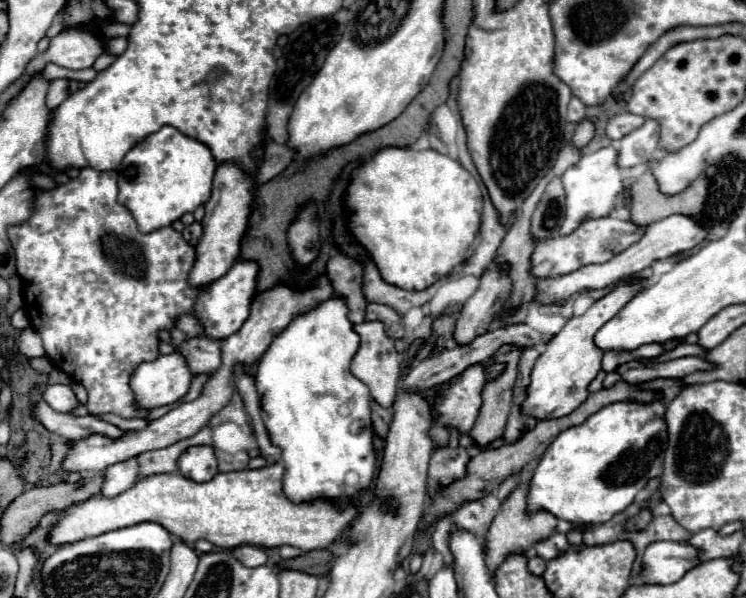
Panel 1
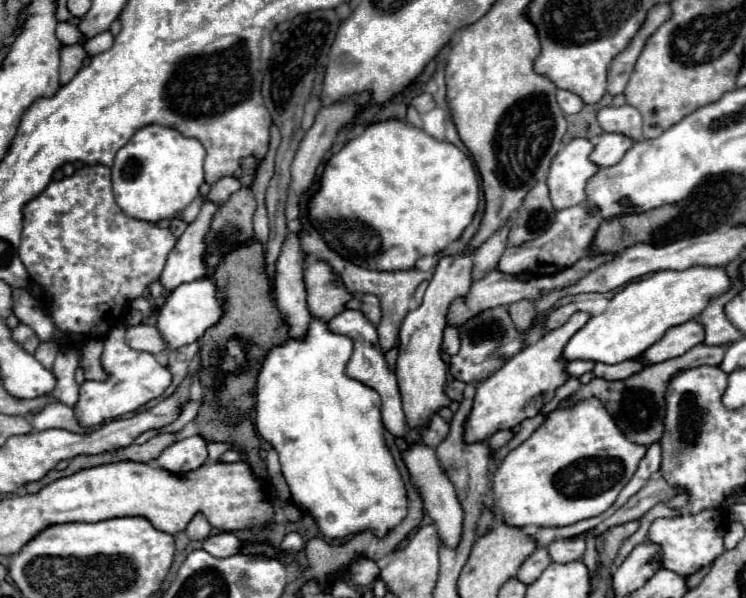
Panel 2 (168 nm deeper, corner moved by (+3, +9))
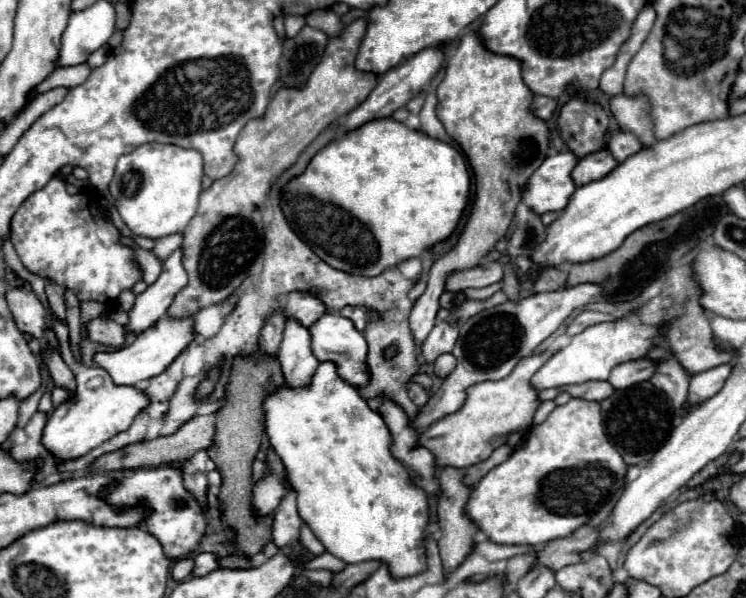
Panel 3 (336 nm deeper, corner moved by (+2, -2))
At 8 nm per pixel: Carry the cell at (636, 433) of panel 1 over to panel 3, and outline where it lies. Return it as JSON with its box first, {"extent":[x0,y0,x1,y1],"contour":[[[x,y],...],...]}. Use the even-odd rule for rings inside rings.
{"extent":[467,399,627,547],"contour":[[[571,399],[569,403],[555,407],[541,425],[531,427],[527,439],[511,453],[505,463],[493,467],[475,485],[467,501],[467,515],[491,541],[501,545],[541,547],[553,539],[569,537],[625,487],[627,463],[607,441],[599,413],[601,405],[597,401],[585,399]]]}

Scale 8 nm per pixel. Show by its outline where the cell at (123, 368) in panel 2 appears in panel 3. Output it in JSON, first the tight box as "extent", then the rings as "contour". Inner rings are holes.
{"extent":[41,311,151,459],"contour":[[[51,311],[47,313],[47,319],[55,327],[55,335],[61,345],[61,357],[65,359],[65,363],[69,365],[69,369],[75,375],[77,391],[75,391],[73,403],[65,403],[53,411],[53,415],[49,417],[49,421],[43,429],[41,443],[59,459],[75,459],[75,457],[87,455],[91,449],[95,449],[99,443],[111,439],[113,435],[127,431],[127,427],[131,427],[133,419],[143,409],[149,407],[151,399],[145,391],[141,391],[137,387],[115,385],[111,375],[107,375],[107,371],[103,371],[101,367],[85,367],[85,365],[77,363],[69,344],[68,326],[64,325],[63,321],[57,315],[53,315]]]}

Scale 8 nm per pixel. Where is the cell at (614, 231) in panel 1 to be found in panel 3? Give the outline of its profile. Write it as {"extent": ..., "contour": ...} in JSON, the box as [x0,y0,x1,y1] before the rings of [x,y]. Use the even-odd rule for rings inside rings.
{"extent":[447,261,503,291],"contour":[[[485,261],[471,271],[453,273],[447,279],[447,291],[461,291],[467,287],[485,287],[503,281],[503,265],[497,261]]]}

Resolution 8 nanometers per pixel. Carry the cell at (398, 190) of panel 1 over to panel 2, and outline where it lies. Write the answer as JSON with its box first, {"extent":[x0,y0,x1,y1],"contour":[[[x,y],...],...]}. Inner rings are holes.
{"extent":[306,120,480,268],"contour":[[[384,120],[384,122],[368,124],[360,136],[348,140],[348,142],[326,162],[318,192],[316,192],[312,198],[308,198],[308,202],[306,202],[306,216],[308,216],[310,224],[316,228],[316,232],[324,238],[324,242],[326,242],[336,254],[340,254],[342,258],[350,260],[352,264],[358,264],[358,266],[362,266],[362,268],[414,268],[414,264],[416,264],[416,260],[418,260],[420,256],[436,254],[438,250],[446,248],[446,246],[452,244],[456,238],[460,238],[460,234],[464,232],[464,228],[466,228],[466,226],[472,222],[472,218],[474,218],[474,212],[476,212],[476,208],[478,208],[478,194],[480,194],[478,176],[476,176],[474,164],[472,164],[472,160],[466,156],[466,152],[462,152],[460,148],[456,148],[456,146],[450,144],[450,142],[442,142],[442,140],[432,138],[432,136],[426,134],[424,130],[412,126],[410,122],[404,122],[404,120]]]}

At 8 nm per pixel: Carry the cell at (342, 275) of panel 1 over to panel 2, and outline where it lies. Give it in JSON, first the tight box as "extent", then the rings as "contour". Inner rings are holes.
{"extent":[304,258,352,322],"contour":[[[308,258],[304,266],[304,286],[308,294],[310,316],[328,322],[332,316],[344,310],[344,304],[352,298],[350,292],[342,288],[336,272],[322,260]]]}

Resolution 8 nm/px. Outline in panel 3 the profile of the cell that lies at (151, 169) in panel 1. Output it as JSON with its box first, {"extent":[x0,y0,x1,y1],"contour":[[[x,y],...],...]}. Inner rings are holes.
{"extent":[109,143,203,239],"contour":[[[145,143],[117,161],[109,193],[115,199],[123,223],[133,235],[161,239],[187,227],[197,211],[203,179],[203,157],[195,149]]]}

